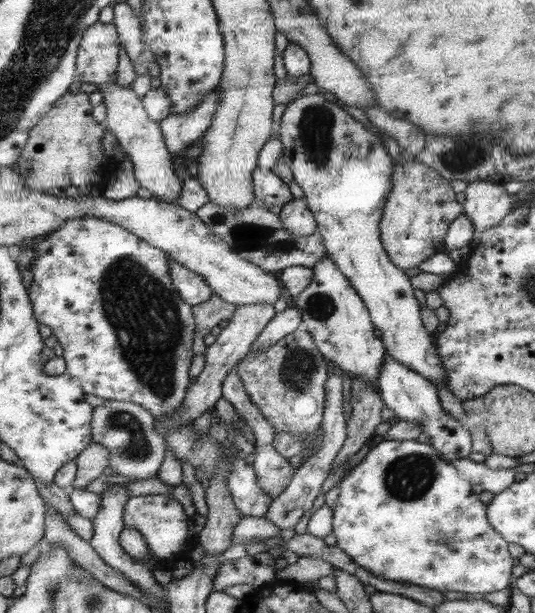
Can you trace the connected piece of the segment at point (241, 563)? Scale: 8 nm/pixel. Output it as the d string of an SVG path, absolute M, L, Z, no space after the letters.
M268 551L256 555L248 554L235 560L222 558L211 583L212 592L222 592L230 585L251 585L257 590L276 583L275 560Z

